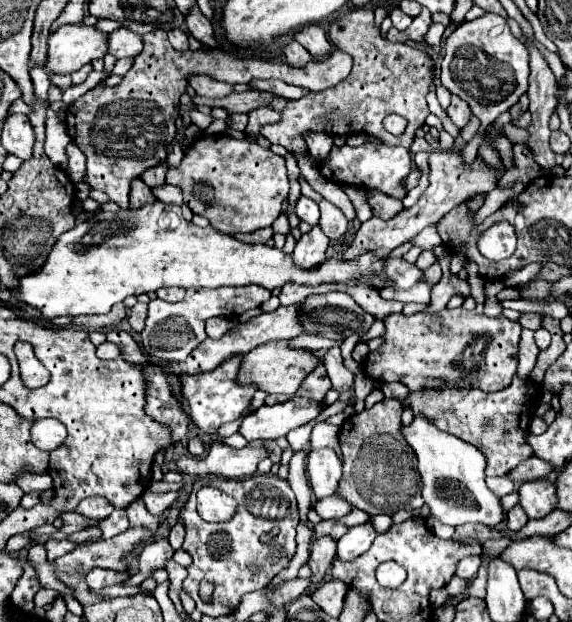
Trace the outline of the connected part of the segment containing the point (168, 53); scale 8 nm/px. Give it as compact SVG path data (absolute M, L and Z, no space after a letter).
M153 31L143 35L145 49L143 53L137 55L133 67L127 71L123 77L123 83L117 87L93 87L85 95L81 95L69 109L67 109L67 131L71 139L77 143L77 147L85 153L87 157L87 171L85 179L91 187L101 189L103 193L109 195L113 203L119 207L127 209L129 207L129 185L135 177L139 177L145 169L159 165L161 161L167 159L167 145L175 139L175 119L177 119L177 105L181 93L185 93L187 87L187 77L193 73L209 73L215 79L221 79L229 85L235 83L249 83L251 79L281 79L289 85L297 85L309 91L323 91L329 87L335 87L341 83L349 73L351 73L351 57L343 51L331 51L325 59L311 59L309 65L305 67L291 67L287 63L267 63L261 61L259 57L241 57L235 51L225 51L225 49L195 49L195 51L175 51L169 41L167 41L167 31Z

